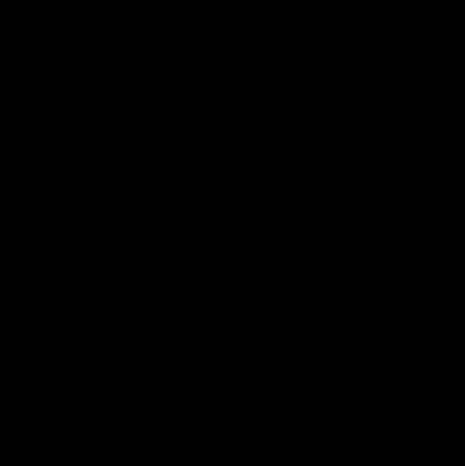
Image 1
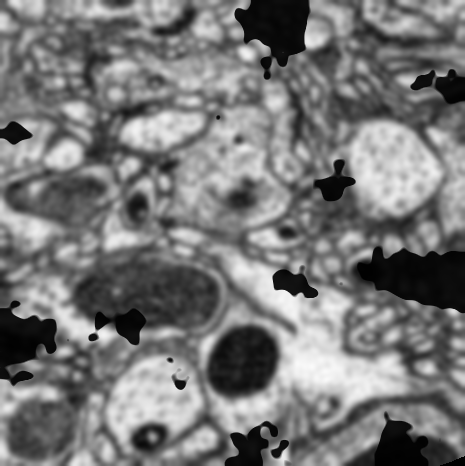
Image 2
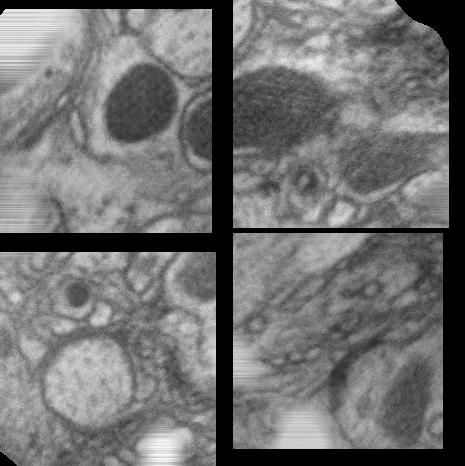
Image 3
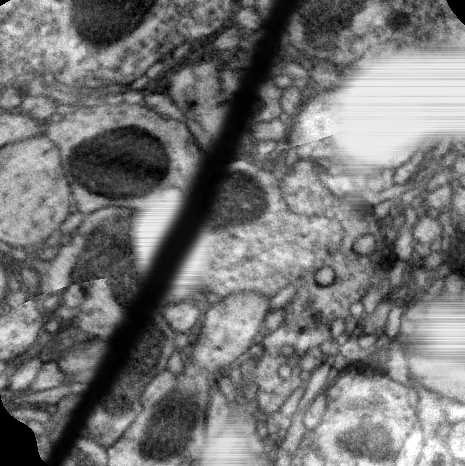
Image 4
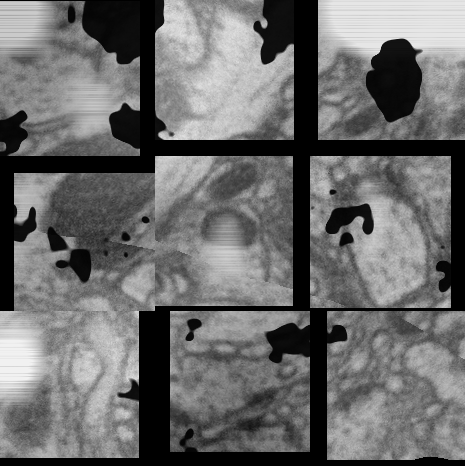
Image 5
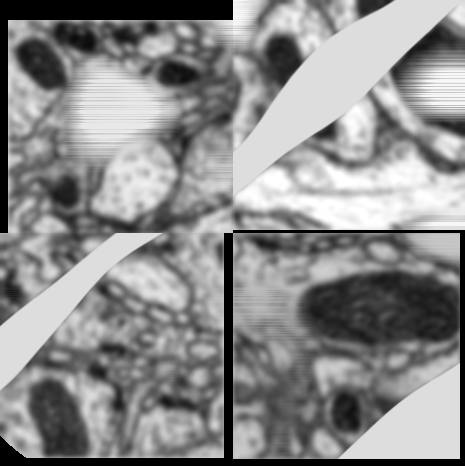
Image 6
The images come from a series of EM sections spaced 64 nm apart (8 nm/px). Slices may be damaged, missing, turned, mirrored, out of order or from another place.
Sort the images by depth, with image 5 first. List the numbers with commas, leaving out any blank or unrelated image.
5, 6, 2, 3, 4

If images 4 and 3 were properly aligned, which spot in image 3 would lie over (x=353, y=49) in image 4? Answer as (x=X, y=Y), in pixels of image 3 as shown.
(x=1, y=369)

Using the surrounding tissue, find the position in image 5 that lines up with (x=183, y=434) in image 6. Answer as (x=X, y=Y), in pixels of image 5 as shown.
(x=374, y=415)

